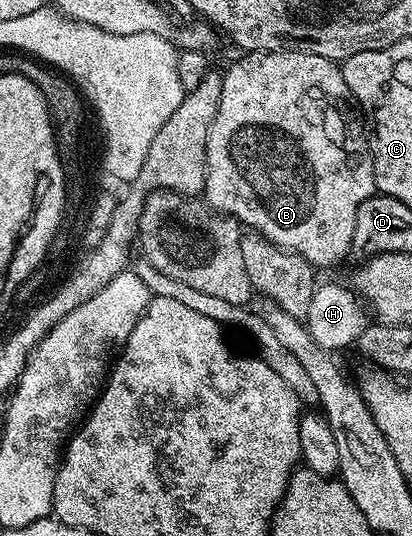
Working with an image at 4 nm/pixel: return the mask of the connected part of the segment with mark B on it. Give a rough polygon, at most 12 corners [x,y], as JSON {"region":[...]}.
{"region":[[241,53],[203,201],[313,267],[377,193],[344,71]]}

